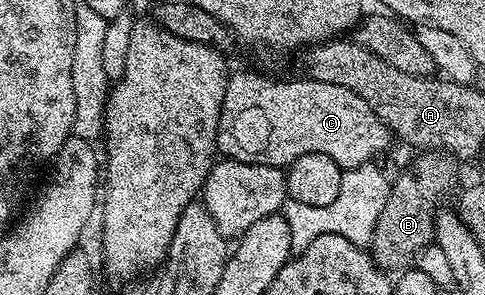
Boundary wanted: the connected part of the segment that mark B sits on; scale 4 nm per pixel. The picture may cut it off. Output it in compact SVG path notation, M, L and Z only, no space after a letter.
M425 150L421 156L398 180L389 186L387 206L375 222L375 234L371 245L371 255L380 268L386 270L405 270L421 255L423 249L430 247L435 240L437 199L453 188L457 180L458 161L444 150Z

